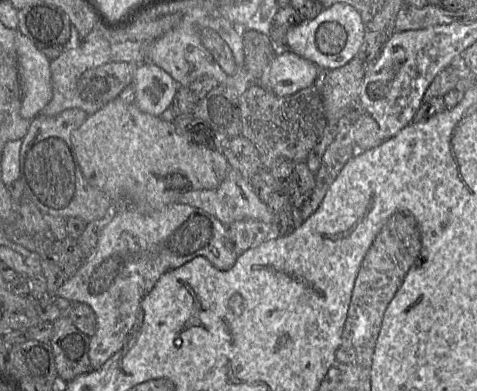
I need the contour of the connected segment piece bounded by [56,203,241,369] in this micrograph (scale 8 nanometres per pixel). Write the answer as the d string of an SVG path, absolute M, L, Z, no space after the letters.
M180 203L151 212L136 208L121 209L101 223L94 253L83 261L74 275L67 278L57 290L56 296L85 303L93 309L97 319L97 331L90 338L89 360L91 369L99 369L124 346L137 320L142 299L152 290L162 274L198 256L207 258L215 268L226 271L234 266L239 254L241 253L236 251L230 239L228 226L202 209Z

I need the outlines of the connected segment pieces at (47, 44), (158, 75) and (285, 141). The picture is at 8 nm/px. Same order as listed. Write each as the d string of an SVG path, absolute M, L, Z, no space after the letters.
M36 3L18 10L19 31L50 61L59 57L71 33L66 13L53 4Z
M150 62L136 65L133 81L135 105L152 116L160 116L170 106L180 86L167 72Z
M254 83L239 95L239 106L241 136L254 144L266 169L278 158L306 163L309 152L318 143L328 124L317 85L290 95L278 96Z

